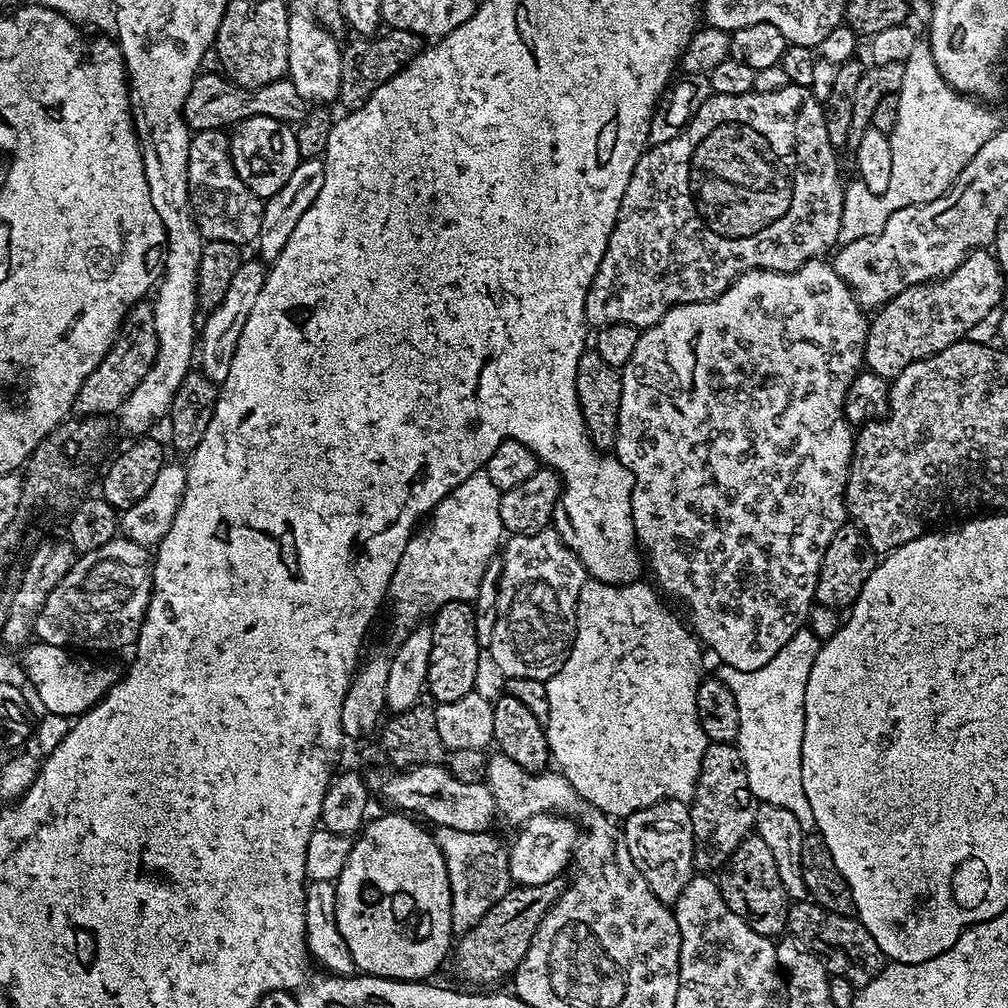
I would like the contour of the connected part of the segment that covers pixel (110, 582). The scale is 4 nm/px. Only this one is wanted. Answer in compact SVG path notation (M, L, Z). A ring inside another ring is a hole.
M113 538L110 542L106 542L102 546L98 546L98 550L90 550L89 552L77 555L74 566L70 566L70 574L66 574L66 578L62 578L62 582L58 582L58 586L54 586L54 590L50 590L50 598L46 598L46 602L42 606L42 610L36 616L34 632L43 643L53 644L59 648L67 648L69 650L83 650L88 654L100 654L96 652L112 652L115 648L124 648L135 645L140 627L144 625L144 615L148 609L148 603L152 597L152 566L150 563L149 549L144 548L140 544L135 544L133 540L123 538Z

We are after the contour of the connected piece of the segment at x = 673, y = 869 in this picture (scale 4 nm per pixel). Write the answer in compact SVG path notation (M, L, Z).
M663 800L630 814L623 824L622 843L626 850L630 850L630 858L634 858L638 874L646 878L646 886L650 886L650 890L663 904L675 905L680 891L694 875L692 855L696 839L689 805L683 800Z

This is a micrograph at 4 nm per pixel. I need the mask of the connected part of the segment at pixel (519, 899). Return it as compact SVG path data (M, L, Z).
M557 878L542 882L542 886L512 886L481 920L476 921L467 932L463 933L454 944L456 972L472 984L492 984L495 980L509 979L510 974L526 956L531 939L538 930L543 916L556 904L563 894L566 884Z

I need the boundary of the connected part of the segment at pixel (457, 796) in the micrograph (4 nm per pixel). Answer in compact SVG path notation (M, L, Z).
M418 764L403 770L387 771L368 774L366 783L375 795L377 792L386 803L393 804L396 807L393 809L401 813L415 814L421 821L436 828L467 832L489 831L493 827L492 819L497 819L496 803L487 783L460 782L448 772L444 764Z

